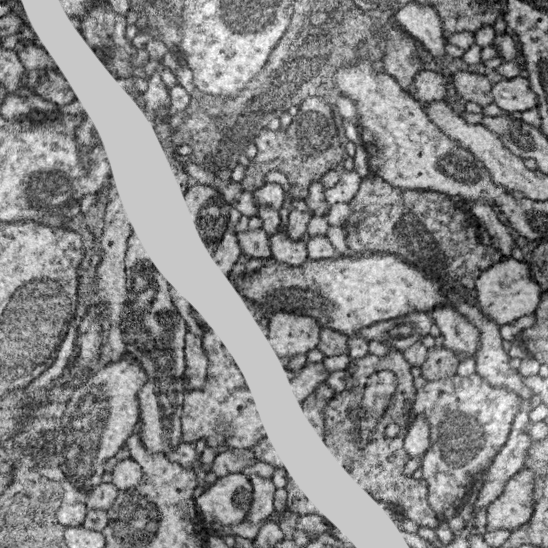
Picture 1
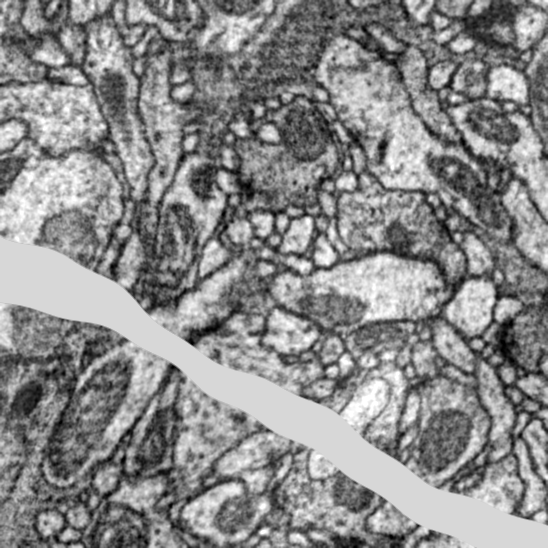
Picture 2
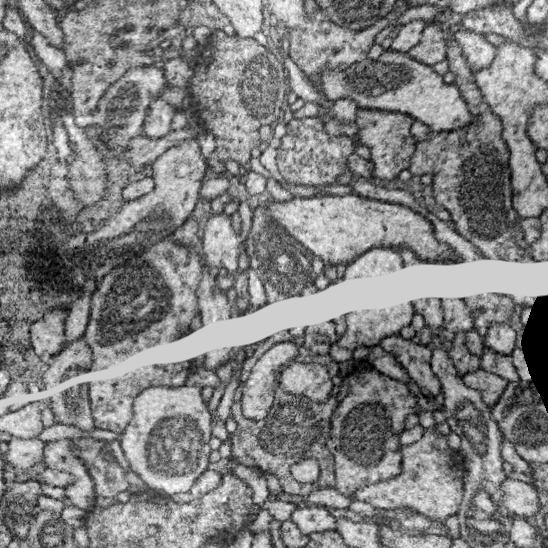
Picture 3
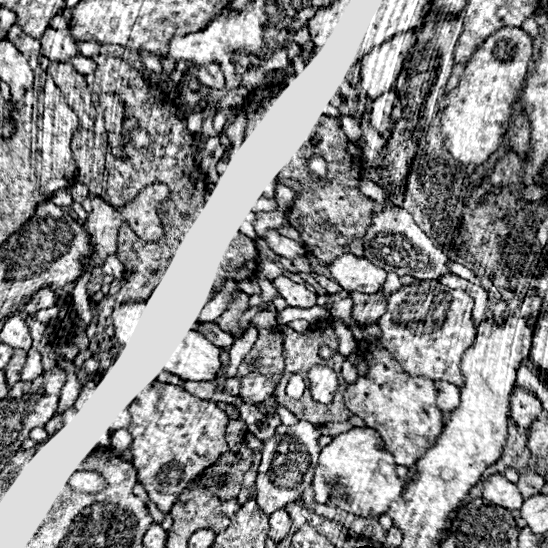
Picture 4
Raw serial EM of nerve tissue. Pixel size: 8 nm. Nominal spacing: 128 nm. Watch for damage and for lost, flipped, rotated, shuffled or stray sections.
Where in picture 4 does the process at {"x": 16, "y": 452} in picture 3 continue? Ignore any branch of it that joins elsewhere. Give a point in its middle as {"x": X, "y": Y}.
{"x": 542, "y": 514}

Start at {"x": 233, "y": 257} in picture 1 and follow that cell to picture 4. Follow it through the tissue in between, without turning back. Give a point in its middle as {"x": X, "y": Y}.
{"x": 351, "y": 273}

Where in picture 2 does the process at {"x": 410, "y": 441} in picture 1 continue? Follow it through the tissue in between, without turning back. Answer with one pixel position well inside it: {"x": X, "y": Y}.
{"x": 409, "y": 419}

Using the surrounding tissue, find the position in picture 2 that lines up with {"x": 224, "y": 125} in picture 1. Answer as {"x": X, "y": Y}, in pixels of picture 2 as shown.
{"x": 212, "y": 112}

